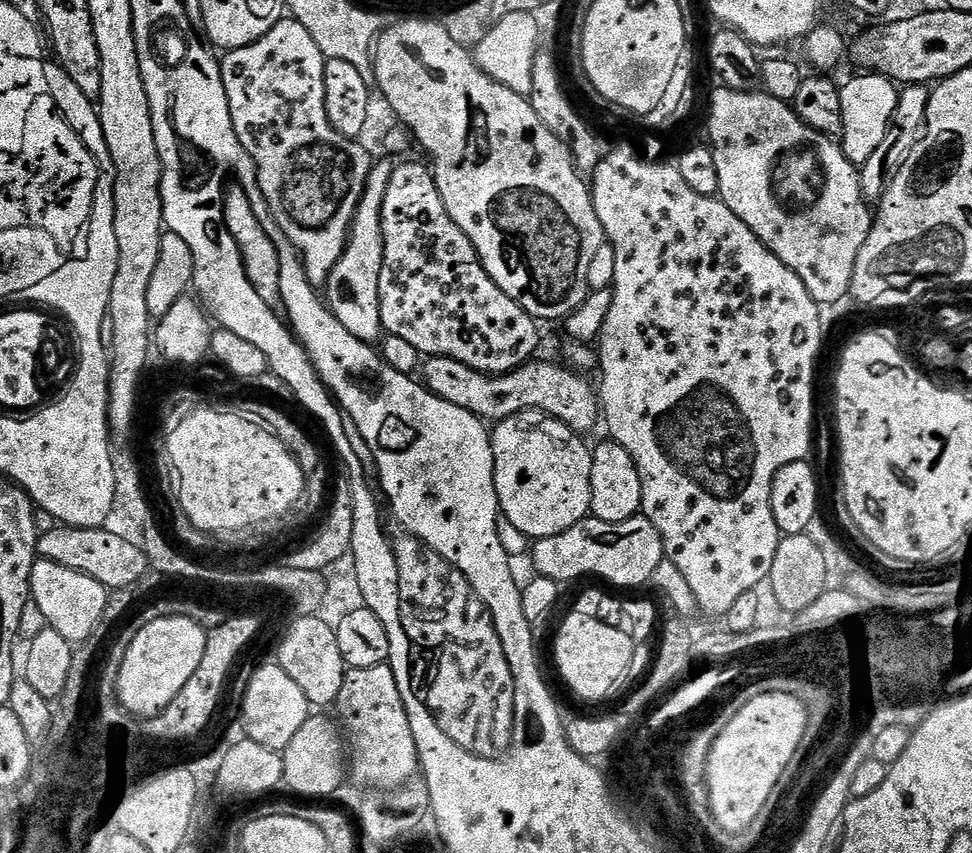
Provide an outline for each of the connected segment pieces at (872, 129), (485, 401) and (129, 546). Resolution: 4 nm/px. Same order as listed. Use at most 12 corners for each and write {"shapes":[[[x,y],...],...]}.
{"shapes":[[[869,72],[840,88],[842,147],[867,164],[887,141],[900,93]],[[423,361],[429,392],[485,422],[544,412],[581,434],[597,389],[563,363],[475,372]],[[52,526],[43,559],[106,589],[149,575],[144,549],[105,528]]]}

